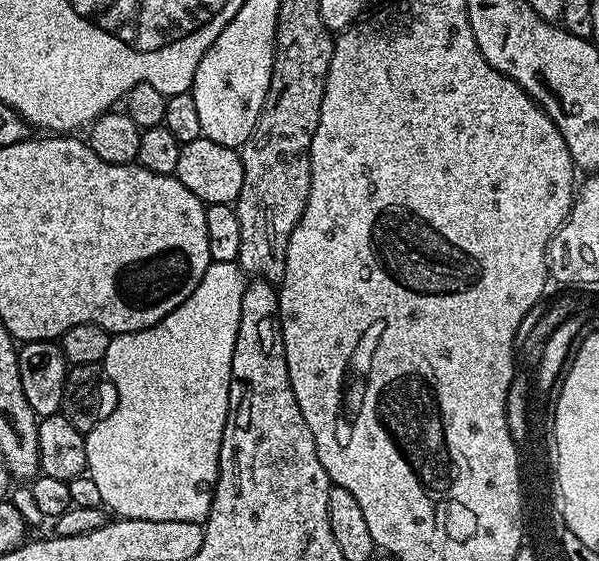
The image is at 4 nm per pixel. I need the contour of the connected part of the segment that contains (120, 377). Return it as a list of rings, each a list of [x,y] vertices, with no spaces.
[[[210,261],[207,272],[203,272],[203,280],[195,287],[195,292],[175,308],[159,324],[151,328],[143,328],[139,332],[114,334],[107,344],[107,356],[103,363],[103,374],[106,379],[113,381],[117,389],[117,403],[109,415],[98,417],[96,424],[85,434],[87,448],[87,473],[91,480],[99,487],[99,496],[106,511],[112,512],[117,518],[134,518],[135,520],[179,520],[180,522],[204,523],[209,516],[209,509],[213,503],[213,489],[217,487],[217,473],[219,472],[219,444],[223,440],[223,428],[227,424],[229,415],[229,386],[233,381],[231,360],[235,352],[235,336],[239,332],[241,319],[241,301],[247,285],[247,275],[236,262]]]

